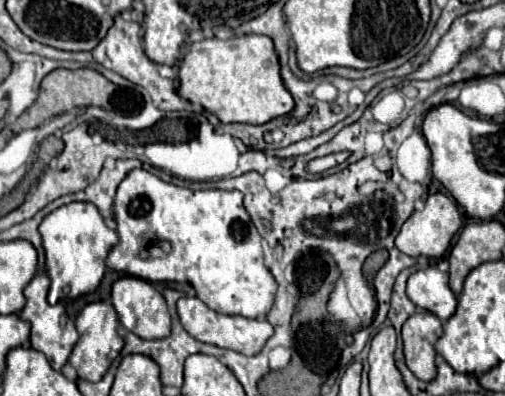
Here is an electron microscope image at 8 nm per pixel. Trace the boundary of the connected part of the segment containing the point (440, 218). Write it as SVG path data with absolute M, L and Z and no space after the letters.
M437 192L431 194L425 200L425 208L419 212L413 212L407 222L403 224L403 228L399 230L397 238L395 238L395 246L407 254L407 256L427 256L427 258L441 258L445 256L447 248L451 246L451 238L455 236L455 232L461 228L461 216L457 210L457 204L447 198L445 194Z

